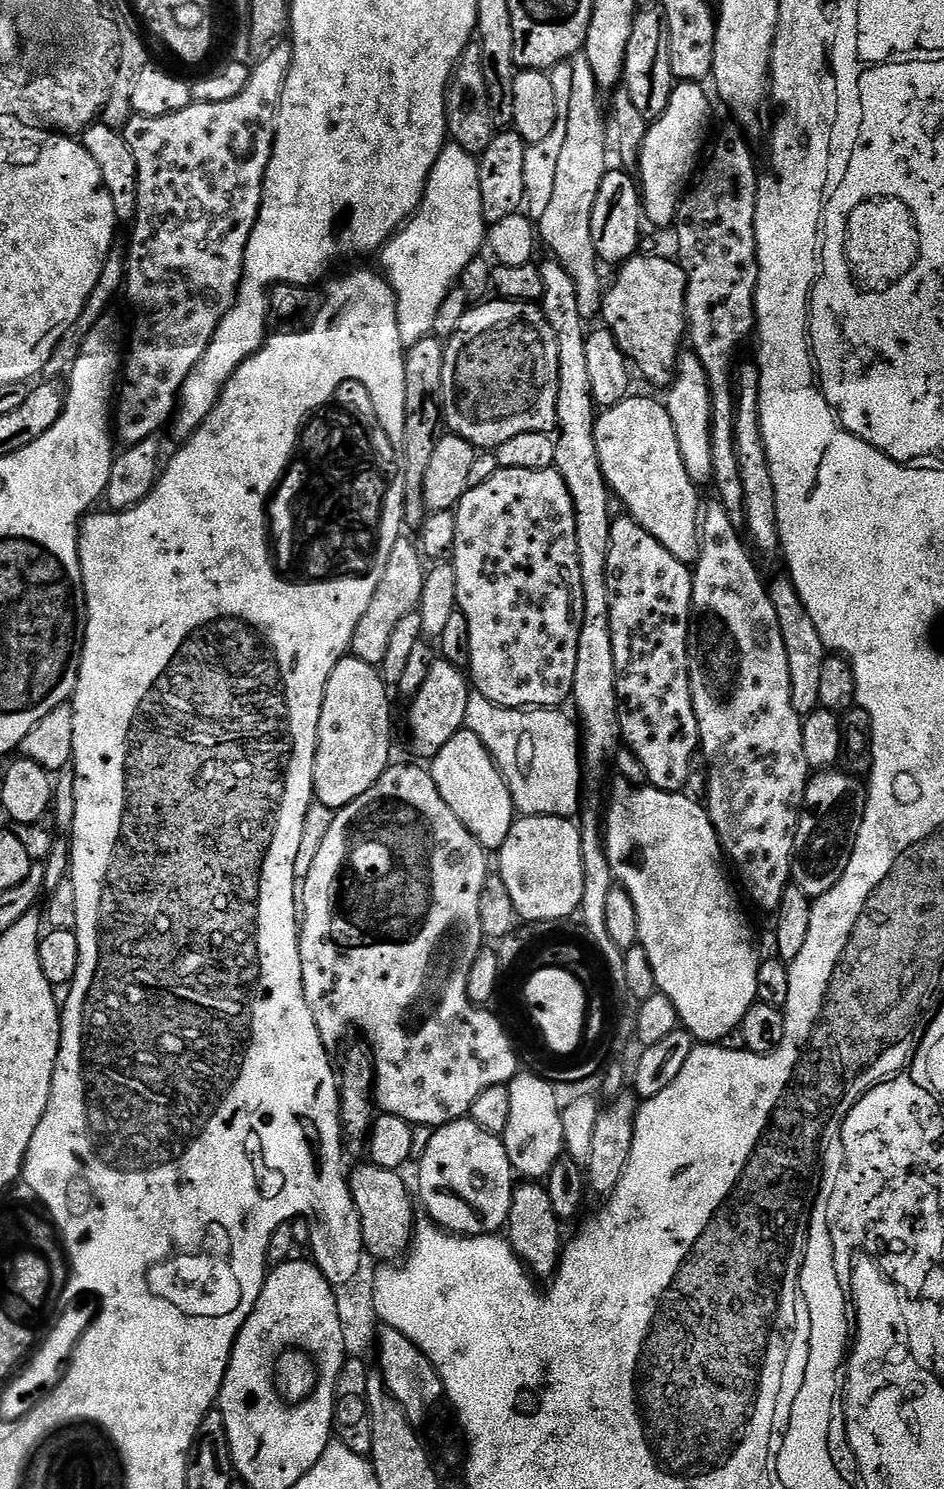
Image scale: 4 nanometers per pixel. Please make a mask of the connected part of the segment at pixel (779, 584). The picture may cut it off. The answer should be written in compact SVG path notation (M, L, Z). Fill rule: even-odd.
M781 578L773 584L771 581L768 597L774 602L774 610L778 614L778 626L782 630L782 642L786 642L786 662L790 662L790 694L794 710L803 718L820 707L818 693L826 649L818 634L818 628L814 626L814 620L810 618L810 614L806 614L802 600L798 598L791 580Z

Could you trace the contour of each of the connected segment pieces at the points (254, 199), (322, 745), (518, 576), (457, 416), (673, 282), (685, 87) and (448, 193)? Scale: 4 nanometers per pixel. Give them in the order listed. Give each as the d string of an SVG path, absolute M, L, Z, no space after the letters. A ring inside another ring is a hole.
M272 46L263 57L255 61L254 67L248 73L246 90L238 94L238 98L230 98L230 102L210 102L209 104L192 103L186 110L178 110L178 114L165 116L133 115L132 121L122 128L130 150L134 150L134 162L138 166L138 206L136 219L131 225L132 241L126 251L126 296L132 303L132 312L136 321L132 324L132 341L126 344L126 355L122 360L122 379L118 384L118 399L114 404L114 436L121 445L129 446L144 442L157 435L164 423L173 419L178 403L178 397L190 370L206 354L210 342L214 338L214 330L222 322L222 318L236 301L236 291L240 289L240 279L244 276L244 255L250 234L256 225L260 213L260 199L264 193L264 175L272 157L272 147L276 141L276 109L280 107L282 90L292 65L291 47Z
M351 654L344 657L338 662L338 666L334 666L334 670L330 674L330 678L326 682L326 690L324 691L324 701L322 702L322 714L318 722L318 738L316 739L316 757L314 758L314 800L317 804L324 804L333 810L339 810L347 806L350 802L354 802L354 798L362 798L362 794L366 794L366 790L370 790L370 786L374 786L374 782L378 782L378 778L382 778L382 774L390 766L392 756L392 704L388 701L389 685L384 683L383 675L375 664L367 664L362 662L356 656Z
M497 467L495 474L486 478L482 486L468 489L468 493L456 503L454 515L456 525L450 563L458 578L456 606L466 618L466 626L470 630L470 654L466 668L470 673L471 687L500 708L559 709L563 705L563 700L565 703L571 697L574 686L574 670L578 663L578 634L582 630L582 606L584 605L582 602L582 566L578 562L574 506L570 498L570 490L566 490L566 482L562 474L556 471L555 467L542 470L510 470Z
M488 298L483 302L473 303L467 312L462 314L462 320L457 324L454 334L446 340L442 366L442 394L444 395L444 423L447 431L451 435L466 438L466 442L470 442L477 450L494 450L502 446L502 442L510 442L510 438L515 438L518 434L551 433L556 427L556 407L558 406L558 338L539 307L532 302L499 298Z
M637 254L630 257L629 260L624 261L623 264L619 265L618 271L620 272L616 276L616 281L612 285L607 285L606 291L604 292L604 306L602 309L602 320L606 325L609 332L614 334L614 338L618 342L618 346L624 352L624 355L628 357L629 361L634 365L635 371L645 376L650 383L656 388L667 389L673 381L674 375L676 375L676 363L677 357L682 352L682 346L680 343L685 343L686 340L686 313L688 307L686 306L686 286L688 285L688 276L684 272L684 268L675 259L667 260L664 256L644 256L645 254Z
M695 81L677 83L673 87L666 110L659 119L649 125L643 146L640 148L638 180L642 210L645 219L649 219L656 226L671 227L675 223L683 194L697 171L710 120L710 102L703 88L703 85Z
M445 143L438 162L434 162L434 170L415 214L384 245L378 256L384 263L388 285L396 295L398 334L405 346L433 331L443 299L457 287L462 270L470 266L475 256L481 255L485 244L486 225L477 157L454 143Z

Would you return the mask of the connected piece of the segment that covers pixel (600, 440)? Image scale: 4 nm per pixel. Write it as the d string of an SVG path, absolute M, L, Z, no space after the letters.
M630 394L622 402L618 402L612 408L605 408L597 415L596 429L594 430L594 442L598 462L602 466L604 481L608 484L611 495L624 503L623 511L638 522L674 558L682 563L695 565L698 555L698 521L702 516L702 503L698 487L686 472L683 465L682 451L679 450L678 438L675 437L674 424L670 414L660 400L651 400L648 396L636 396Z

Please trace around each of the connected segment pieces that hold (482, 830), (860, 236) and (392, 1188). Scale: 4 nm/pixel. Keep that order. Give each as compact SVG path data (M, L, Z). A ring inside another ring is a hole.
M467 730L454 734L454 738L450 738L450 742L446 742L446 746L442 746L438 750L438 754L431 757L430 771L442 802L446 802L446 806L450 806L450 810L454 810L458 822L462 822L462 826L466 826L466 830L470 830L470 834L474 834L474 838L478 838L478 842L484 849L499 850L512 829L514 807L503 774L493 763L492 755L486 750L482 738L478 738L478 734Z
M879 192L877 196L864 196L863 202L858 202L856 209L848 215L848 228L844 231L844 262L852 274L850 286L852 292L856 292L856 297L864 300L864 296L888 296L888 292L900 288L900 284L904 284L904 280L908 280L908 276L912 276L912 272L920 268L920 260L924 260L924 232L920 232L920 216L916 216L916 208L912 208L912 204L904 200L904 196L892 196L889 192Z
M363 1162L347 1173L348 1189L352 1191L354 1206L358 1206L358 1218L362 1222L364 1251L376 1262L392 1262L407 1253L414 1231L412 1202L408 1184L394 1168L383 1168L371 1162Z

